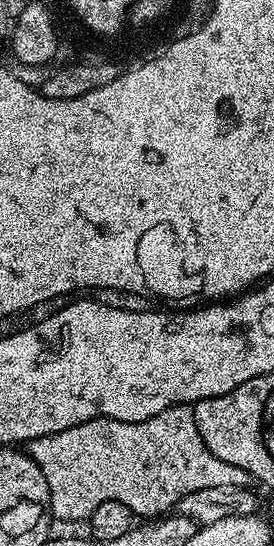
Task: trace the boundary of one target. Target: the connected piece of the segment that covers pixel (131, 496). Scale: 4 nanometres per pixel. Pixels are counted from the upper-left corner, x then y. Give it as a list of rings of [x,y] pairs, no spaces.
[[[188,405],[171,407],[137,423],[91,419],[82,425],[62,429],[62,433],[33,439],[26,450],[38,469],[42,469],[42,477],[46,477],[51,514],[57,520],[87,520],[102,501],[122,501],[122,505],[130,505],[132,514],[137,517],[160,517],[179,505],[182,497],[198,493],[198,489],[214,489],[217,485],[248,487],[250,483],[246,469],[238,469],[238,465],[230,465],[206,449],[206,441],[202,441],[202,433],[198,433],[198,425],[194,425],[192,407]]]

